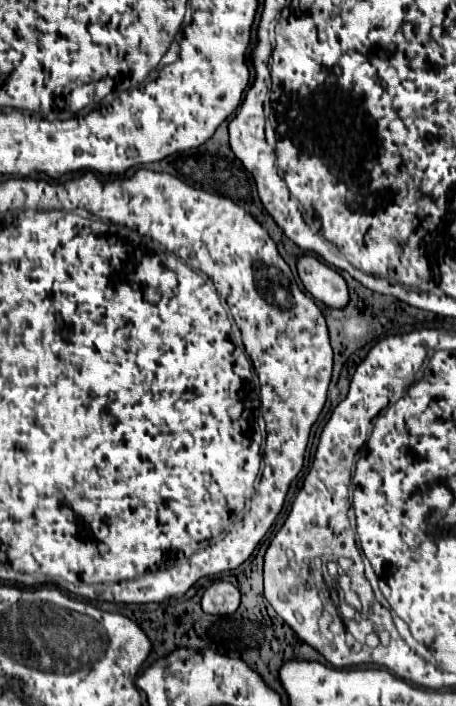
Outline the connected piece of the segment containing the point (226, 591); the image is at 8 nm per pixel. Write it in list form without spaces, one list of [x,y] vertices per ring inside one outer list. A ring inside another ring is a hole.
[[[219,580],[213,582],[201,600],[201,606],[207,614],[233,614],[241,604],[241,592],[231,582]]]

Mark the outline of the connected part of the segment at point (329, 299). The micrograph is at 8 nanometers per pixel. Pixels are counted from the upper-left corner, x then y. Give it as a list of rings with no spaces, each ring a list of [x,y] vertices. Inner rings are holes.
[[[303,256],[297,262],[299,278],[305,290],[329,308],[343,310],[349,304],[349,288],[343,276],[315,256]]]

